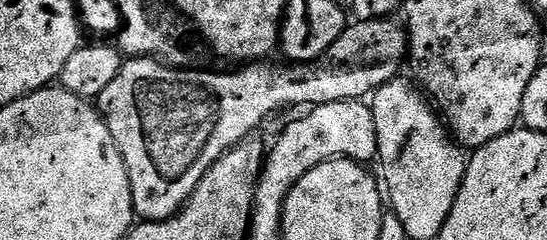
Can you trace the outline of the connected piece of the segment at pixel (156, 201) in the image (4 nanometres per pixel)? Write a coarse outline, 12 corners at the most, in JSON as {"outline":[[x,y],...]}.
{"outline":[[351,22],[321,59],[230,71],[127,58],[98,95],[135,216],[178,214],[285,107],[362,101],[407,32]]}

